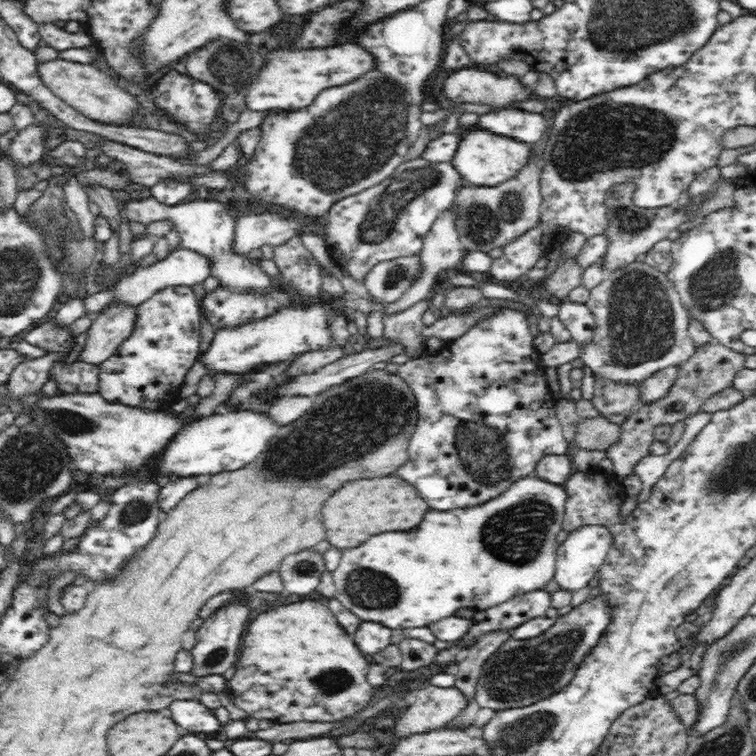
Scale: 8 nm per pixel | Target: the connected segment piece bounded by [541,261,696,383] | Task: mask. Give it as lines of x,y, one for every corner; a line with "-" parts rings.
632,262
626,267
611,270
605,279
590,289
588,304
597,319
595,340
587,347
586,351
580,351
574,340
557,342
548,352
541,356
542,366
556,365
570,362
582,357
585,365
592,370
594,376
610,378
617,382
643,382
667,366
680,365
686,362
695,353
694,342
689,335
691,315
684,307
684,303
676,289
670,284
666,273
644,262

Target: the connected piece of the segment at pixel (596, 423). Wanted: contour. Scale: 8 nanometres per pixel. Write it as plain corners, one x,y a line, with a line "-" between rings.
604,416
584,419
576,432
576,446
590,452
606,451
616,442
619,434
619,425

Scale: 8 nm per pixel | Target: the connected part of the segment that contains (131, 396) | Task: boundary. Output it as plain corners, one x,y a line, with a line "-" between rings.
170,286
153,294
148,300
139,305
139,322
131,338
122,342
114,355
110,355
100,363
103,368
100,392
112,404
157,410
162,404
170,402
170,394
177,394
180,386
190,372
190,366
198,359
201,338
201,312
196,296
191,287

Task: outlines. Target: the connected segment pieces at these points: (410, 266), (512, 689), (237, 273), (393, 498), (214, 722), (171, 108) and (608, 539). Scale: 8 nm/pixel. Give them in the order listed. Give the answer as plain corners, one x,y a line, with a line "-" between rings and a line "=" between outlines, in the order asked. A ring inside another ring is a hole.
417,256
381,262
364,278
367,291
373,299
385,305
394,305
413,283
417,266
=
610,595
589,596
567,614
557,615
554,624
542,634
528,640
510,638
481,666
474,701
482,708
504,711
526,708
562,692
600,644
614,622
616,610
618,603
=
153,196
143,200
129,200
126,206
126,216
134,224
152,224
160,220
172,220
179,232
180,244
178,249
190,250
208,261
208,274
219,284
221,290
241,296
257,296
270,298
274,294
272,277
259,264
247,258
247,254
236,251
235,220
228,214
226,207
216,200
198,199
191,202
167,205
156,200
=
388,476
348,482
332,498
328,498
328,506
324,506
328,540
336,548
356,548
362,546
370,536
384,530
412,530
420,526
428,510
430,506
402,478
=
199,698
189,700
178,700
170,706
172,718
178,726
182,726
183,732
192,734
214,734
220,732
222,724
216,717
214,709
205,706
=
171,69
160,78
158,84
151,87
151,92
154,102
162,111
166,111
176,120
186,124
186,128
190,128
192,132
200,134
199,138
208,139
204,133
215,121
214,118
216,118
216,112
221,102
219,96
207,84
=
584,525
568,531
568,536
555,550
555,573
553,579
558,582
562,590
578,591
588,585
595,576
612,548
613,534
604,526

